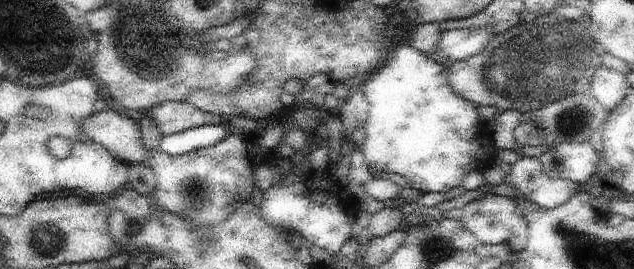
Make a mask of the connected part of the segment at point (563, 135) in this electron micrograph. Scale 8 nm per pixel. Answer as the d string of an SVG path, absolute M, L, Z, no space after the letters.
M575 92L551 101L543 108L534 111L527 111L523 114L522 121L514 130L516 142L525 146L552 146L583 141L589 142L591 134L596 130L604 128L609 120L610 112L590 93Z

